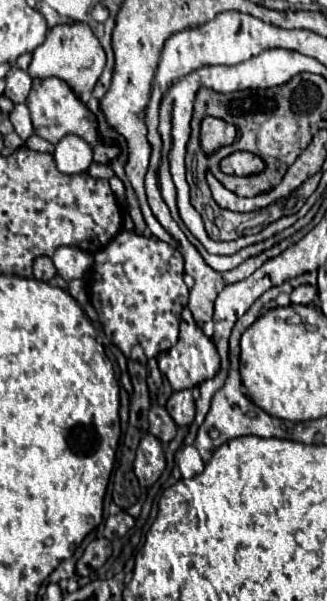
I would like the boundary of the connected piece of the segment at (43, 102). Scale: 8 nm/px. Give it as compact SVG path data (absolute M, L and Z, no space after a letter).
M47 78L47 80L33 80L33 88L27 96L27 108L31 112L31 120L33 120L33 130L37 136L49 140L51 144L57 144L65 134L77 134L81 138L85 138L91 146L93 146L93 160L99 164L109 164L111 160L117 158L119 148L117 146L105 146L99 136L97 136L97 122L95 116L87 110L87 106L71 92L71 88L67 88L67 84L63 84L63 80L55 80L55 78Z

